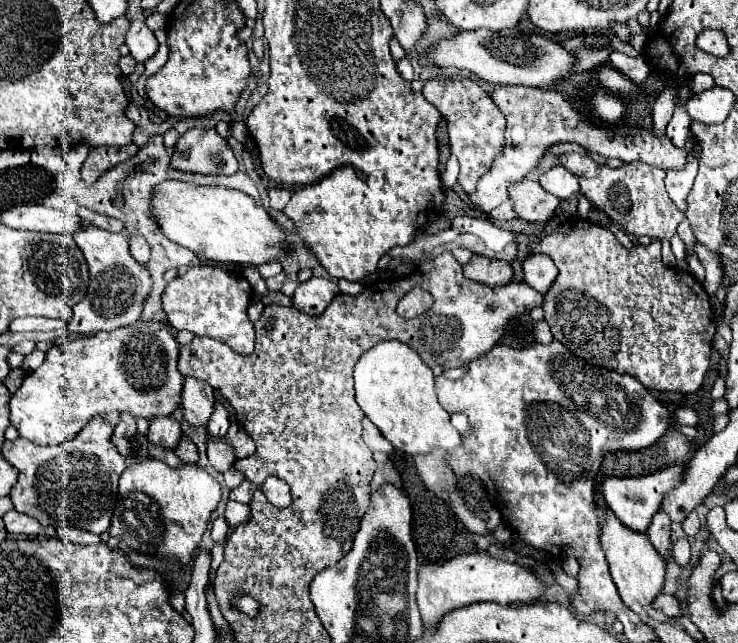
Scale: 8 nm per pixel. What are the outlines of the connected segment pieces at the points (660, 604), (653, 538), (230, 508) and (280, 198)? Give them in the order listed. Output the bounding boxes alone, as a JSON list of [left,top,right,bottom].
[[652,594,680,616],[646,510,670,556],[226,502,250,526],[268,188,292,210]]

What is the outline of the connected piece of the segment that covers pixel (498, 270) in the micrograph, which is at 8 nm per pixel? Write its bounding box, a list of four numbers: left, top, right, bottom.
[468,254,512,286]

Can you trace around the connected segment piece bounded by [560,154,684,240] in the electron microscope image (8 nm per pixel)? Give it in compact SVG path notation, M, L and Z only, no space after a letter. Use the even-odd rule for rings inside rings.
M568 154L560 156L560 164L572 170L580 178L580 192L598 208L606 210L606 214L626 232L634 236L650 236L660 240L670 240L676 234L678 224L682 222L684 214L672 202L664 188L664 176L656 166L646 162L630 162L616 170L596 164L586 154Z

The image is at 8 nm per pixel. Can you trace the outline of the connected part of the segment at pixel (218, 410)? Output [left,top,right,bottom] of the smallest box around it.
[208,402,228,436]

